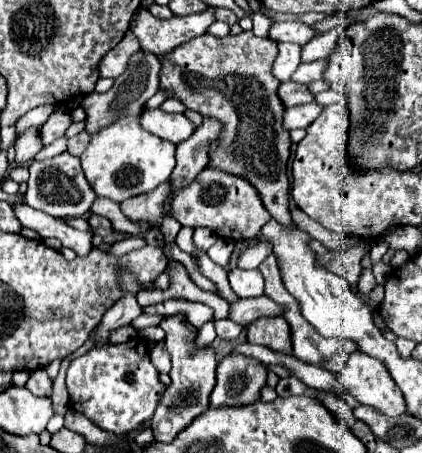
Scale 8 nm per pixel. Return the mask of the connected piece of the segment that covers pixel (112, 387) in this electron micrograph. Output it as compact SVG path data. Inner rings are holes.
M141 338L93 348L91 352L73 360L67 370L67 388L71 408L85 414L95 426L115 436L125 436L149 420L165 390L165 386L159 382L159 372L149 360L147 342Z

